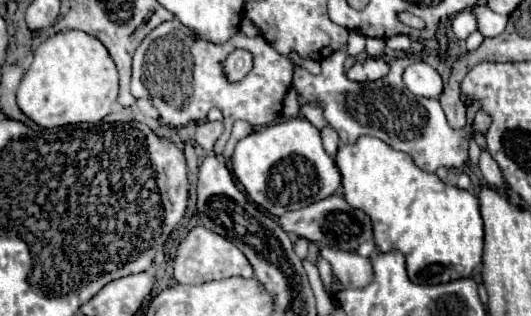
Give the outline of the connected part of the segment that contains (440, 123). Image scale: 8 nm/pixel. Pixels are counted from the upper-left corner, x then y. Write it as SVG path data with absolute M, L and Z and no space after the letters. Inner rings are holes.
M342 51L332 53L322 61L322 71L310 75L306 69L294 69L292 87L306 103L316 103L326 111L326 121L340 133L344 145L356 143L364 135L372 135L388 143L392 149L408 153L416 167L434 173L438 167L460 169L468 161L468 145L472 139L472 127L466 123L462 129L452 129L446 121L442 105L438 99L424 99L412 95L404 81L404 69L412 65L414 57L402 57L390 61L390 71L380 81L356 83L344 75ZM330 95L330 105L328 105Z

